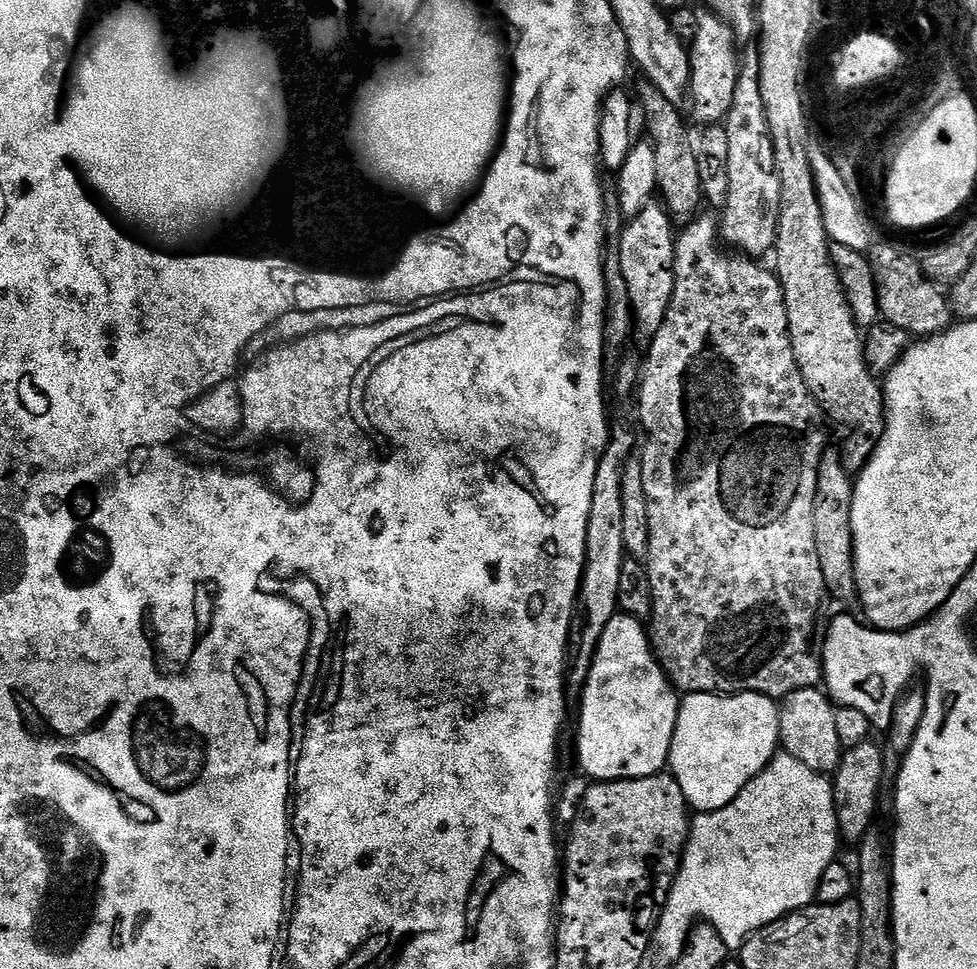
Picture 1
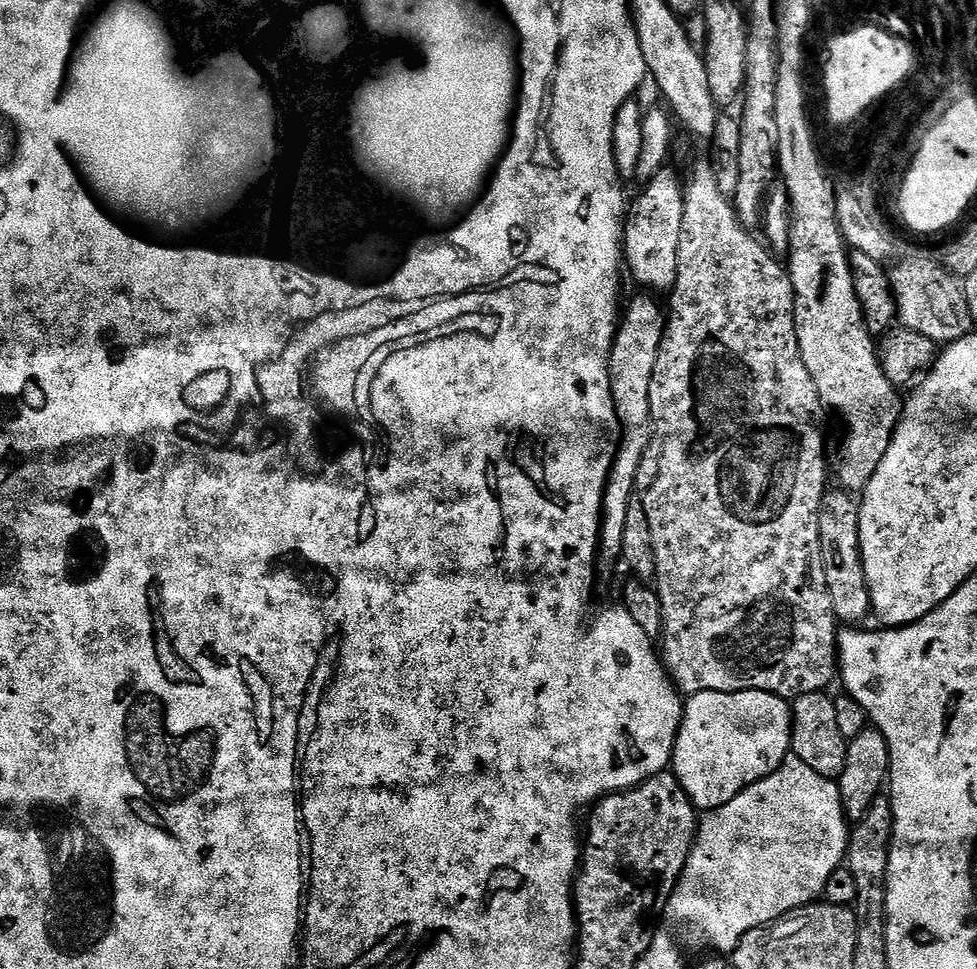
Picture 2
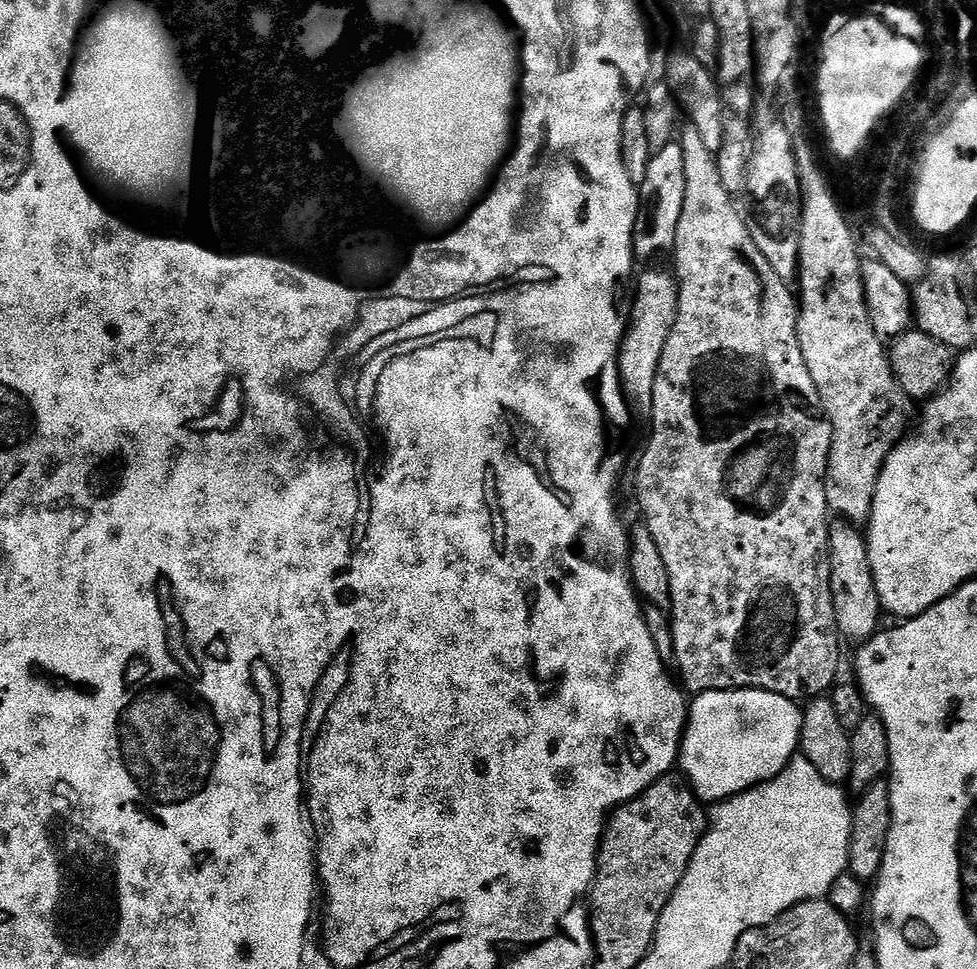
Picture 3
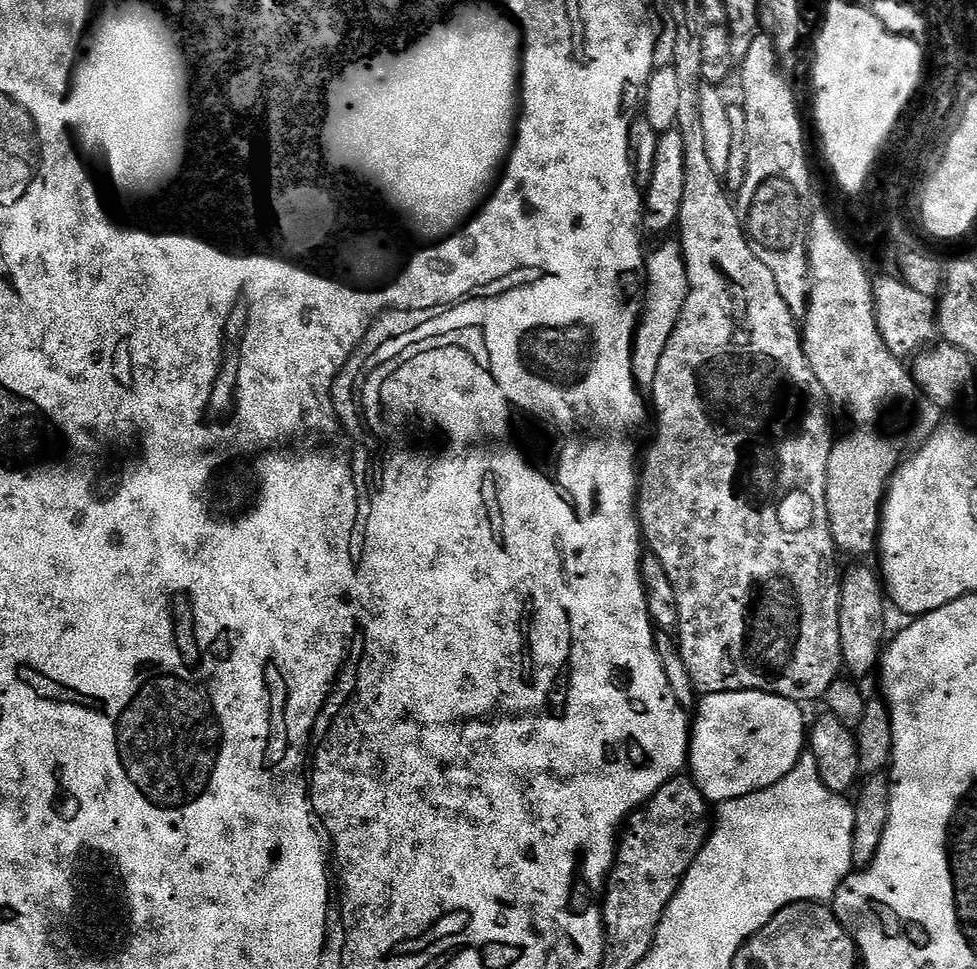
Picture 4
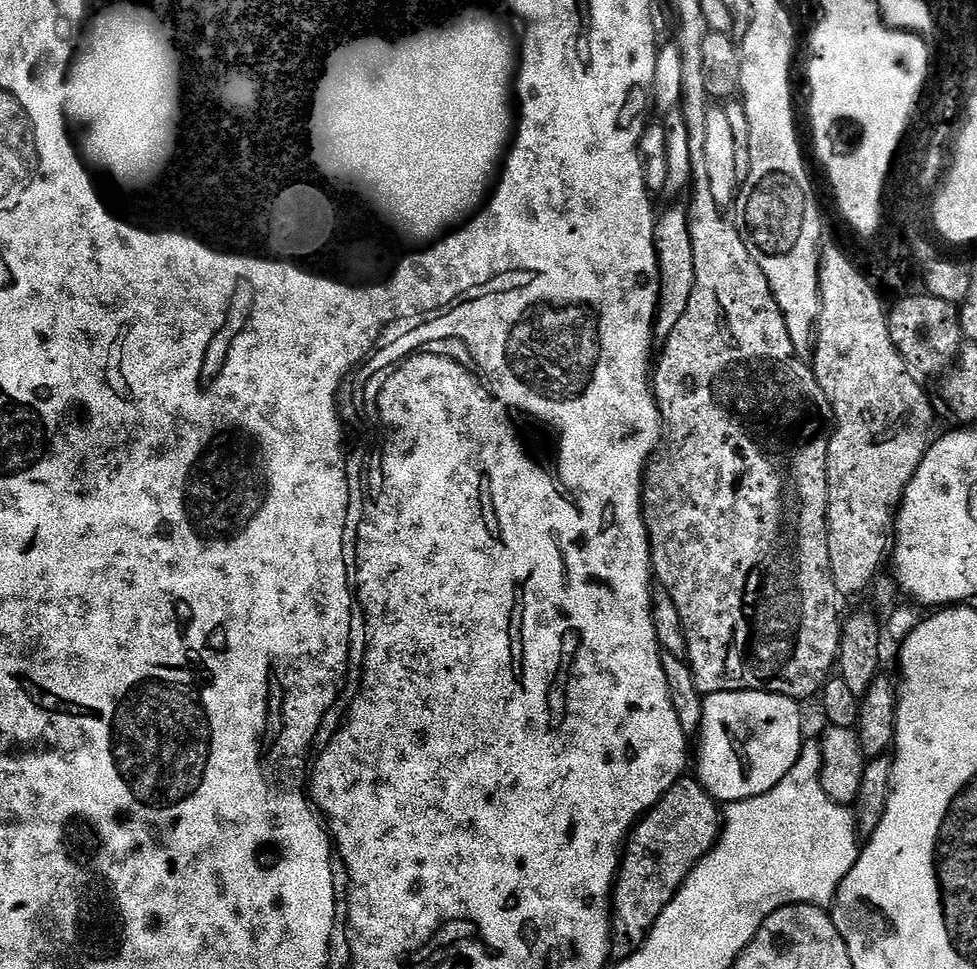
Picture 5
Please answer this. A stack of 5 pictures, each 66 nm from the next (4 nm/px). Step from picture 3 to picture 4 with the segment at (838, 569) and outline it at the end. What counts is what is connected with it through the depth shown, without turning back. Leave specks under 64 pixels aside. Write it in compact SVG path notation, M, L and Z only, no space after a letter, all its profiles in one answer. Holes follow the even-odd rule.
M854 566L846 574L841 575L840 584L840 598L839 598L839 648L842 650L843 667L853 677L861 678L860 676L866 676L871 671L872 673L877 669L879 665L879 659L882 655L884 648L884 618L886 616L884 612L884 604L886 608L886 596L883 591L883 585L877 576L877 573L864 566Z

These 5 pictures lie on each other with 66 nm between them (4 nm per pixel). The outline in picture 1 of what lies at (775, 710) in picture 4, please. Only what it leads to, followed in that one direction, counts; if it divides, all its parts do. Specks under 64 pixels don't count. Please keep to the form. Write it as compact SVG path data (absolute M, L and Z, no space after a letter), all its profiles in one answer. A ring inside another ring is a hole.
M694 692L681 699L667 767L678 786L682 786L682 794L693 813L713 812L734 802L746 785L775 758L779 748L780 705L773 697L757 692Z

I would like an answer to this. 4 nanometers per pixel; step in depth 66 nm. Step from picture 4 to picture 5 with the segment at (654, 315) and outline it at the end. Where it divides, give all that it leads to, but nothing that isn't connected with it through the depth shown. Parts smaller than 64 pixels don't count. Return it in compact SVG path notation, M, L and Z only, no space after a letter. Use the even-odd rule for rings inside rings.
M685 205L674 206L659 215L656 221L655 240L660 272L660 306L657 309L653 335L663 342L673 333L683 314L686 314L686 307L689 306L690 295L693 293L696 281L693 242L690 240L688 212Z

